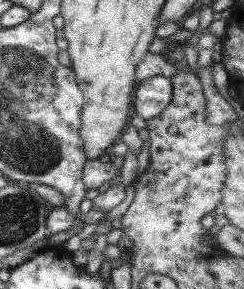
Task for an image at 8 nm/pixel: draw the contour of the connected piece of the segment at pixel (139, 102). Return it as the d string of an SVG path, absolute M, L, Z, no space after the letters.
M163 76L144 80L135 89L133 113L142 119L156 118L169 106L173 96L173 83Z

